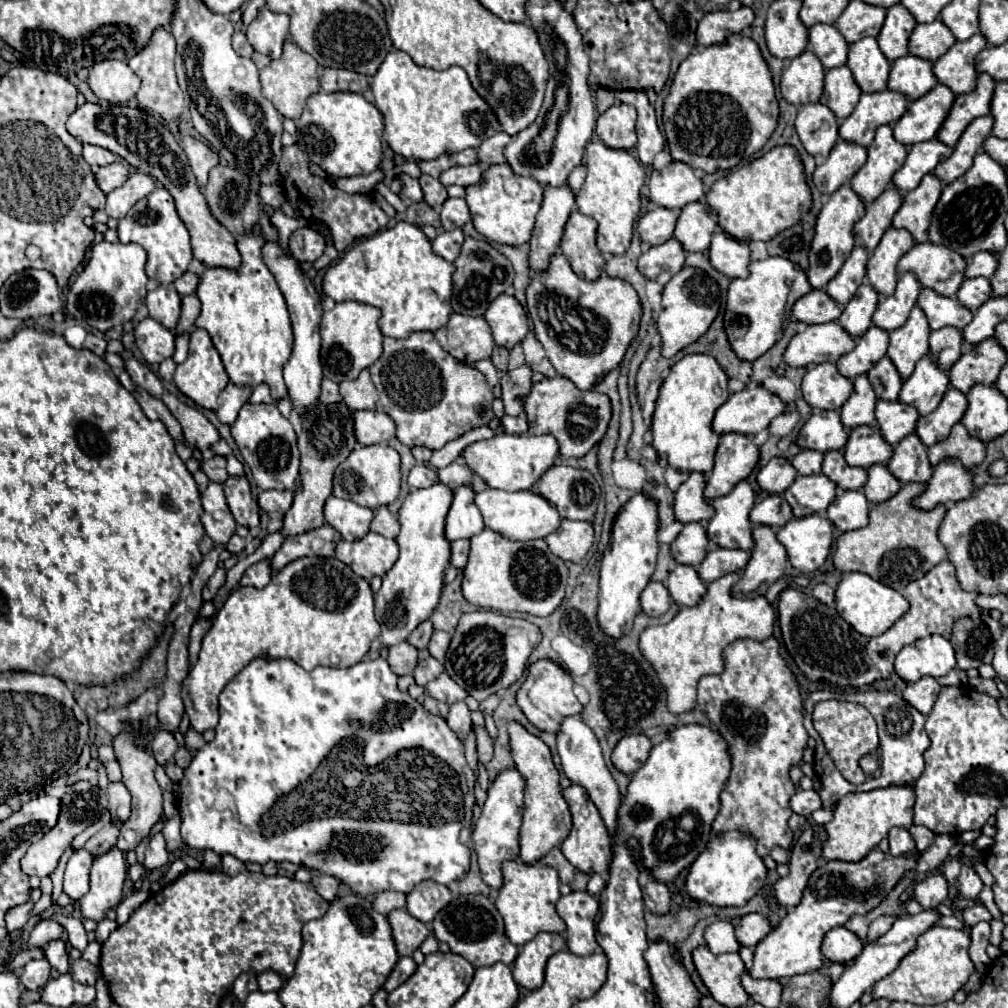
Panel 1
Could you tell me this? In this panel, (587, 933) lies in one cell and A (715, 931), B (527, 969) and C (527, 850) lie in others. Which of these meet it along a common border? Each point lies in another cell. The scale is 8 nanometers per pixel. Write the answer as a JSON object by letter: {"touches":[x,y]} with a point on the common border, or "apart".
{"A":"apart","B":{"touches":[565,940]},"C":"apart"}

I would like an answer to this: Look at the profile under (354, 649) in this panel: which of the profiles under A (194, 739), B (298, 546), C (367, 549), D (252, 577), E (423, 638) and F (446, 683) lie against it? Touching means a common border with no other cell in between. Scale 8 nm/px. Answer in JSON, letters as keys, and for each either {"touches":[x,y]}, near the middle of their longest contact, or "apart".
{"A":{"touches":[196,731]},"B":{"touches":[301,557]},"C":{"touches":[350,569]},"D":{"touches":[255,587]},"E":"apart","F":"apart"}

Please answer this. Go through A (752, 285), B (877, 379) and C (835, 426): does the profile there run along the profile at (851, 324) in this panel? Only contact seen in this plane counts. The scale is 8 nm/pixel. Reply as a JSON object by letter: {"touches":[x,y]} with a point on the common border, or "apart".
{"A":"apart","B":"apart","C":"apart"}

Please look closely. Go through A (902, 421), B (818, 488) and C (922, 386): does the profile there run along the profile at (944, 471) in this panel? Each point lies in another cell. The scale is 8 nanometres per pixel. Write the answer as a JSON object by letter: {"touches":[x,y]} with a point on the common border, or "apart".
{"A":"apart","B":"apart","C":"apart"}

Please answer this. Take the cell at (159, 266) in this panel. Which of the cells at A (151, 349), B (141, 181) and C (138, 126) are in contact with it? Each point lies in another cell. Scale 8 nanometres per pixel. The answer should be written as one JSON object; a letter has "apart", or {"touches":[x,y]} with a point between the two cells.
{"A":"apart","B":{"touches":[147,195]},"C":{"touches":[186,229]}}

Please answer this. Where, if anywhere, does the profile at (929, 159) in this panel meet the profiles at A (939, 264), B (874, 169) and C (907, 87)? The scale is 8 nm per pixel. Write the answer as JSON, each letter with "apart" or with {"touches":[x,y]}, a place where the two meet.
{"A":"apart","B":{"touches":[901,167]},"C":"apart"}

